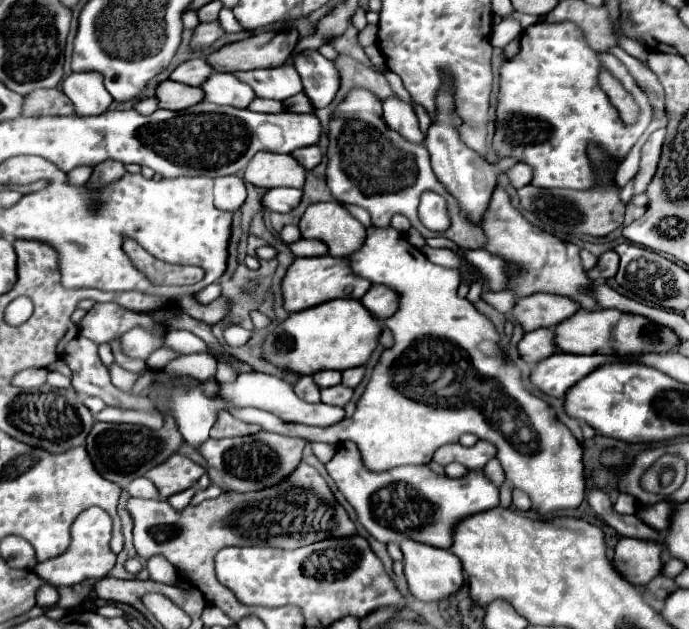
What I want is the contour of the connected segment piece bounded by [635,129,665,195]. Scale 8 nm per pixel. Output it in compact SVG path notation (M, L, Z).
M659 129L643 145L643 149L641 149L641 165L639 165L639 173L637 173L637 179L635 179L635 195L647 191L647 185L651 183L651 179L653 179L653 175L657 171L663 141L665 141L665 129Z

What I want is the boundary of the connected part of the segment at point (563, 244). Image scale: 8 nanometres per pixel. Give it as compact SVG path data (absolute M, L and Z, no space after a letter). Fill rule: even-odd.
M497 185L489 207L481 219L481 227L487 235L487 251L493 255L503 257L505 261L511 261L511 265L519 267L521 273L513 275L511 287L517 297L527 297L529 293L557 293L557 295L567 295L573 297L575 301L579 301L581 309L595 309L597 303L591 295L587 295L587 289L593 285L581 265L579 259L579 251L581 247L569 241L561 241L557 237L553 237L551 233L531 225L513 205L511 199L507 195L507 191Z

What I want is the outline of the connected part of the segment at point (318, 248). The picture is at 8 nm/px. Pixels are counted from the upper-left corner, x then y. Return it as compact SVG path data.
M299 239L295 243L287 245L291 249L291 253L295 257L319 257L319 255L327 255L327 247L321 241L315 239Z

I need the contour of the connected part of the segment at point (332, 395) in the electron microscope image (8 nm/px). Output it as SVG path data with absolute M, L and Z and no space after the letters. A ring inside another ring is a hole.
M343 383L333 385L331 389L321 389L321 401L331 403L331 405L339 405L339 407L345 407L345 403L351 399L351 395L353 395L353 389L345 387Z

